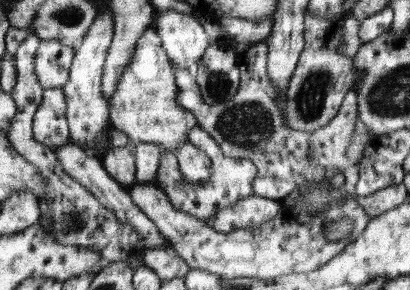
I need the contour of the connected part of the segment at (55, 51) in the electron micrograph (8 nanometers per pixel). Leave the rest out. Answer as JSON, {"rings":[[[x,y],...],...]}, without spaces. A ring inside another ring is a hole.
{"rings":[[[59,40],[41,41],[35,55],[34,74],[44,90],[63,88],[67,84],[76,50]]]}

